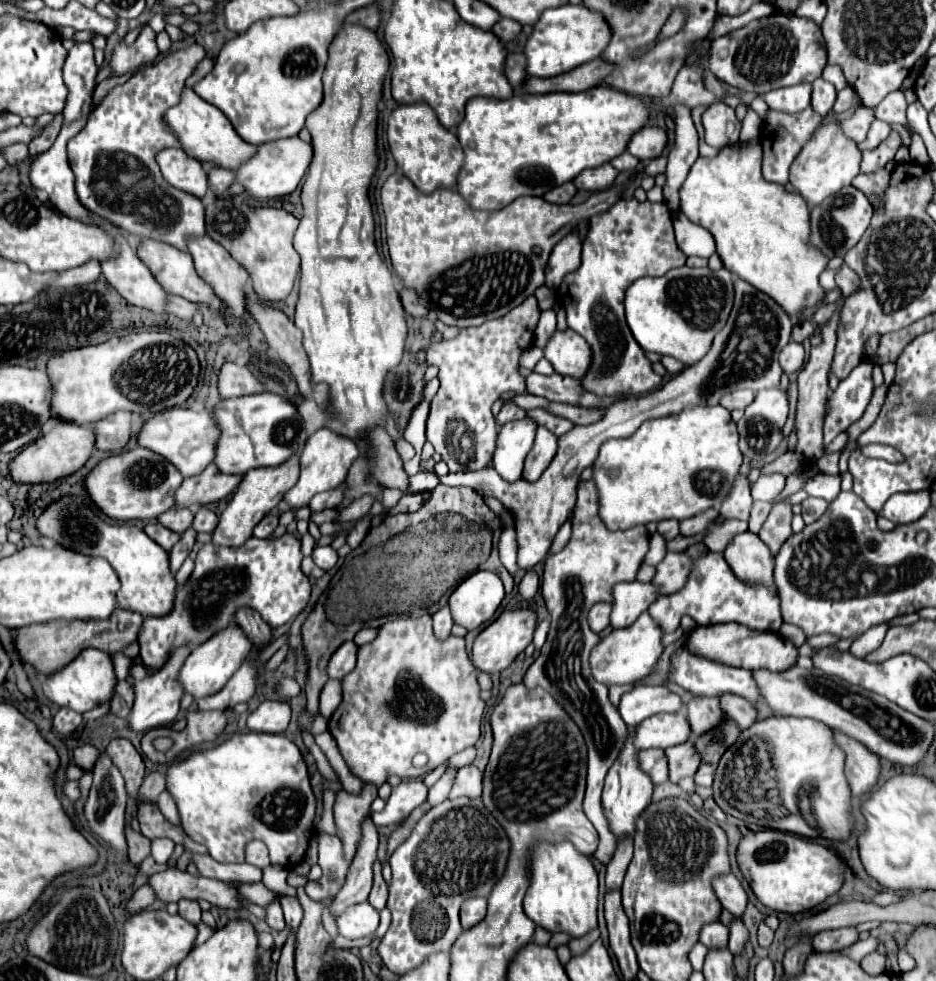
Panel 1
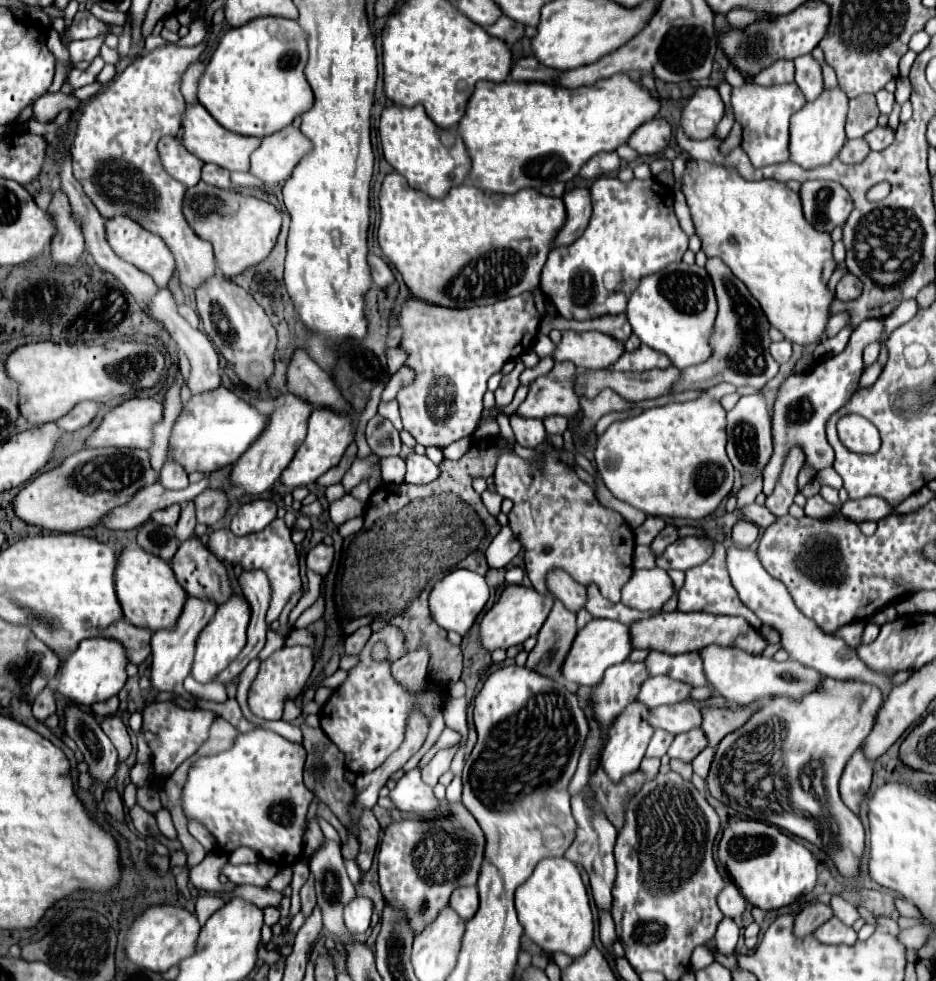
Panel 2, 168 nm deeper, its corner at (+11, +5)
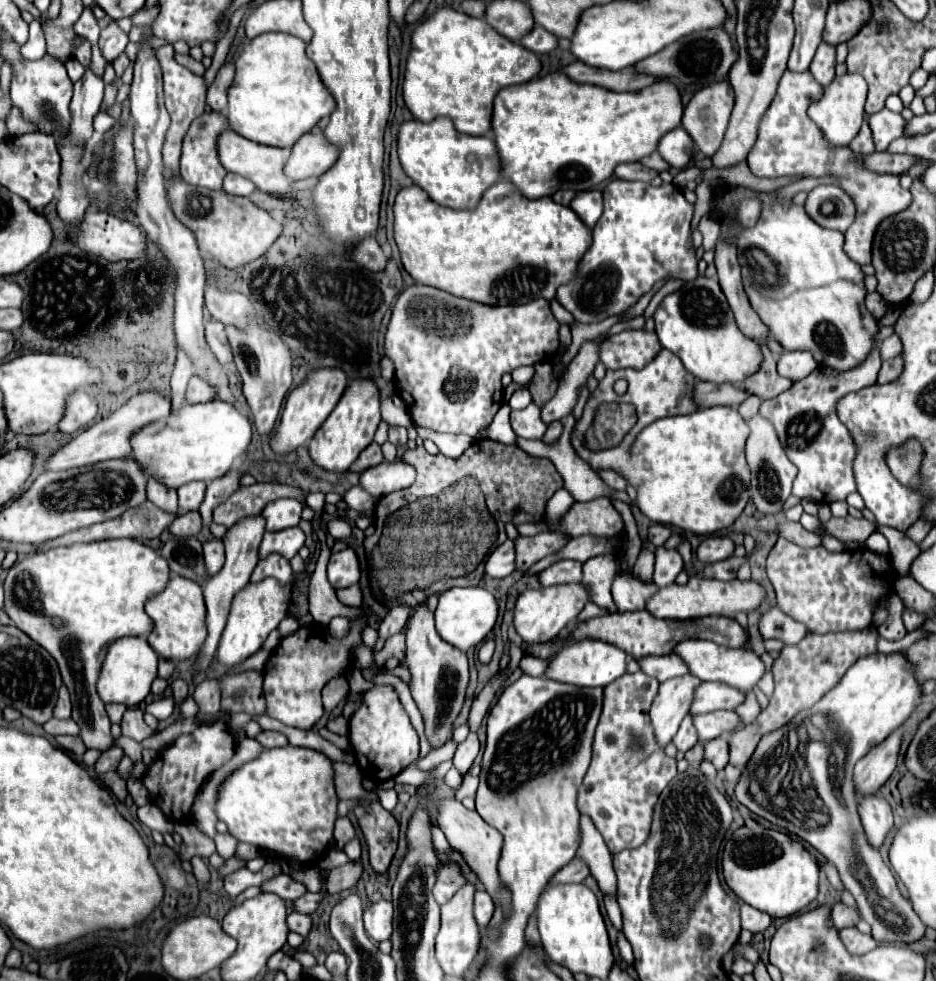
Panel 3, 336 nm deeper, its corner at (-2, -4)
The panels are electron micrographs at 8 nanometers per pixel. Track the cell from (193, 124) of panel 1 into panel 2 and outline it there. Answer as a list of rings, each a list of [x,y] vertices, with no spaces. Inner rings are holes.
[[[186,105],[186,111],[182,115],[182,125],[184,125],[184,133],[182,133],[182,141],[184,147],[200,157],[206,163],[214,163],[220,165],[228,171],[248,171],[250,165],[250,155],[256,147],[260,147],[260,139],[258,137],[242,137],[238,133],[232,133],[228,129],[224,129],[220,123],[216,123],[216,119],[200,105]]]

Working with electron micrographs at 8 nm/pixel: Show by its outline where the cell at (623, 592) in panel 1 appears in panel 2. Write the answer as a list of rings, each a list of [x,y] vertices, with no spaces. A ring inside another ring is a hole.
[[[660,567],[636,569],[622,587],[622,603],[638,611],[662,611],[664,603],[676,595],[674,583]]]

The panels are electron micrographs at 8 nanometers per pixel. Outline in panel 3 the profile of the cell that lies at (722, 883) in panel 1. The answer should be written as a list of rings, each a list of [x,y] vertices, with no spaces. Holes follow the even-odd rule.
[[[741,902],[741,928],[757,934],[757,932],[763,932],[769,924],[771,924],[771,916],[765,914],[765,912],[759,912],[755,910],[753,906]]]

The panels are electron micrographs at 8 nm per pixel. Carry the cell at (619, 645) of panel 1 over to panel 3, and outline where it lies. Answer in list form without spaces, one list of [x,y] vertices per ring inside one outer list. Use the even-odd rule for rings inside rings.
[[[583,638],[573,644],[563,646],[555,658],[549,660],[549,668],[545,672],[547,678],[557,680],[557,682],[567,682],[575,686],[601,686],[605,688],[611,684],[615,678],[623,676],[627,672],[627,654],[617,648],[615,644],[595,640],[595,638]]]

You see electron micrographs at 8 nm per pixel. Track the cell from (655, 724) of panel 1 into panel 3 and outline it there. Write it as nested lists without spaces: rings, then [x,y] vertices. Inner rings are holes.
[[[717,710],[717,712],[693,716],[693,726],[699,734],[699,742],[707,742],[721,734],[729,734],[737,728],[737,724],[739,724],[739,716],[731,710]]]

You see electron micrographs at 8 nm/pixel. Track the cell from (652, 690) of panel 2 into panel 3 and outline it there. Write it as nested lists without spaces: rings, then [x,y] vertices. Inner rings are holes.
[[[703,682],[693,692],[693,702],[689,714],[707,714],[715,710],[733,710],[745,700],[739,692],[733,692],[733,688],[725,688],[725,684],[717,682]]]

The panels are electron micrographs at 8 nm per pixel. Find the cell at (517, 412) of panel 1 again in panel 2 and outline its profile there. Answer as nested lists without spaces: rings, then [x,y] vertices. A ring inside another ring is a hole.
[[[516,359],[514,371],[508,373],[508,375],[504,375],[500,387],[494,391],[494,395],[496,395],[496,405],[504,407],[504,405],[508,405],[508,403],[512,401],[516,389],[520,387],[520,373],[522,373],[522,371],[524,371],[524,365],[522,365],[520,359]]]

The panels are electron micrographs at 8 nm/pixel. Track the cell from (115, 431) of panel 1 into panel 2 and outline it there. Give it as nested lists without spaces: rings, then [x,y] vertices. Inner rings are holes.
[[[96,401],[78,403],[78,407],[74,407],[68,415],[64,415],[64,419],[56,421],[56,425],[60,429],[64,429],[64,431],[76,431],[76,429],[88,425],[96,417],[96,411],[98,411],[98,403]]]

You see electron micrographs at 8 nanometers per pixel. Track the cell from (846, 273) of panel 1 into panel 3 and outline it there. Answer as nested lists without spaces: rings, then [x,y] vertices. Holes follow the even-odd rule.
[[[869,292],[869,294],[865,296],[865,306],[867,306],[867,310],[869,310],[877,320],[889,310],[889,304],[885,304],[885,300],[881,300],[879,292]]]

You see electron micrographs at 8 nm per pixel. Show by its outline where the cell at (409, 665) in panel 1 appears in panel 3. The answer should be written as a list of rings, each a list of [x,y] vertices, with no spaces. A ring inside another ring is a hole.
[[[391,686],[385,692],[365,692],[361,706],[349,720],[349,744],[363,776],[373,782],[395,778],[419,754],[419,736],[405,712],[397,692]]]

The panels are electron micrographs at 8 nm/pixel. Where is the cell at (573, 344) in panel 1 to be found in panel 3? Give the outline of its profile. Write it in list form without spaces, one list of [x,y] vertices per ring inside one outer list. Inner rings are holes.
[[[623,330],[599,346],[599,362],[607,370],[643,368],[661,350],[657,336],[645,330]]]

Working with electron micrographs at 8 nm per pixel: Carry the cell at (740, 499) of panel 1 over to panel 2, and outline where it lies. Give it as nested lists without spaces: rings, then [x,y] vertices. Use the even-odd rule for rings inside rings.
[[[756,503],[746,505],[746,507],[742,509],[742,517],[748,519],[748,521],[752,521],[752,523],[756,523],[758,527],[764,527],[764,529],[770,527],[770,525],[776,521],[776,517],[774,517],[766,507],[756,505]]]

